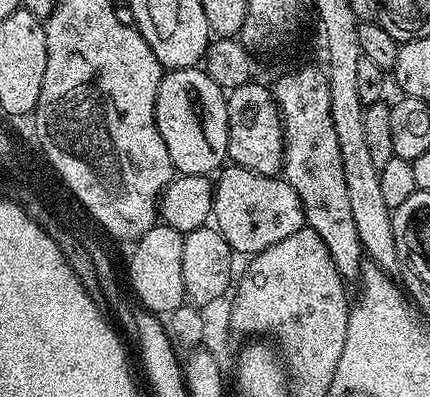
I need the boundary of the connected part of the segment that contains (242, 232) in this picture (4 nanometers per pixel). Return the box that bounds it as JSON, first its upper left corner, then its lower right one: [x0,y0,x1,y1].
[212,163,306,258]

